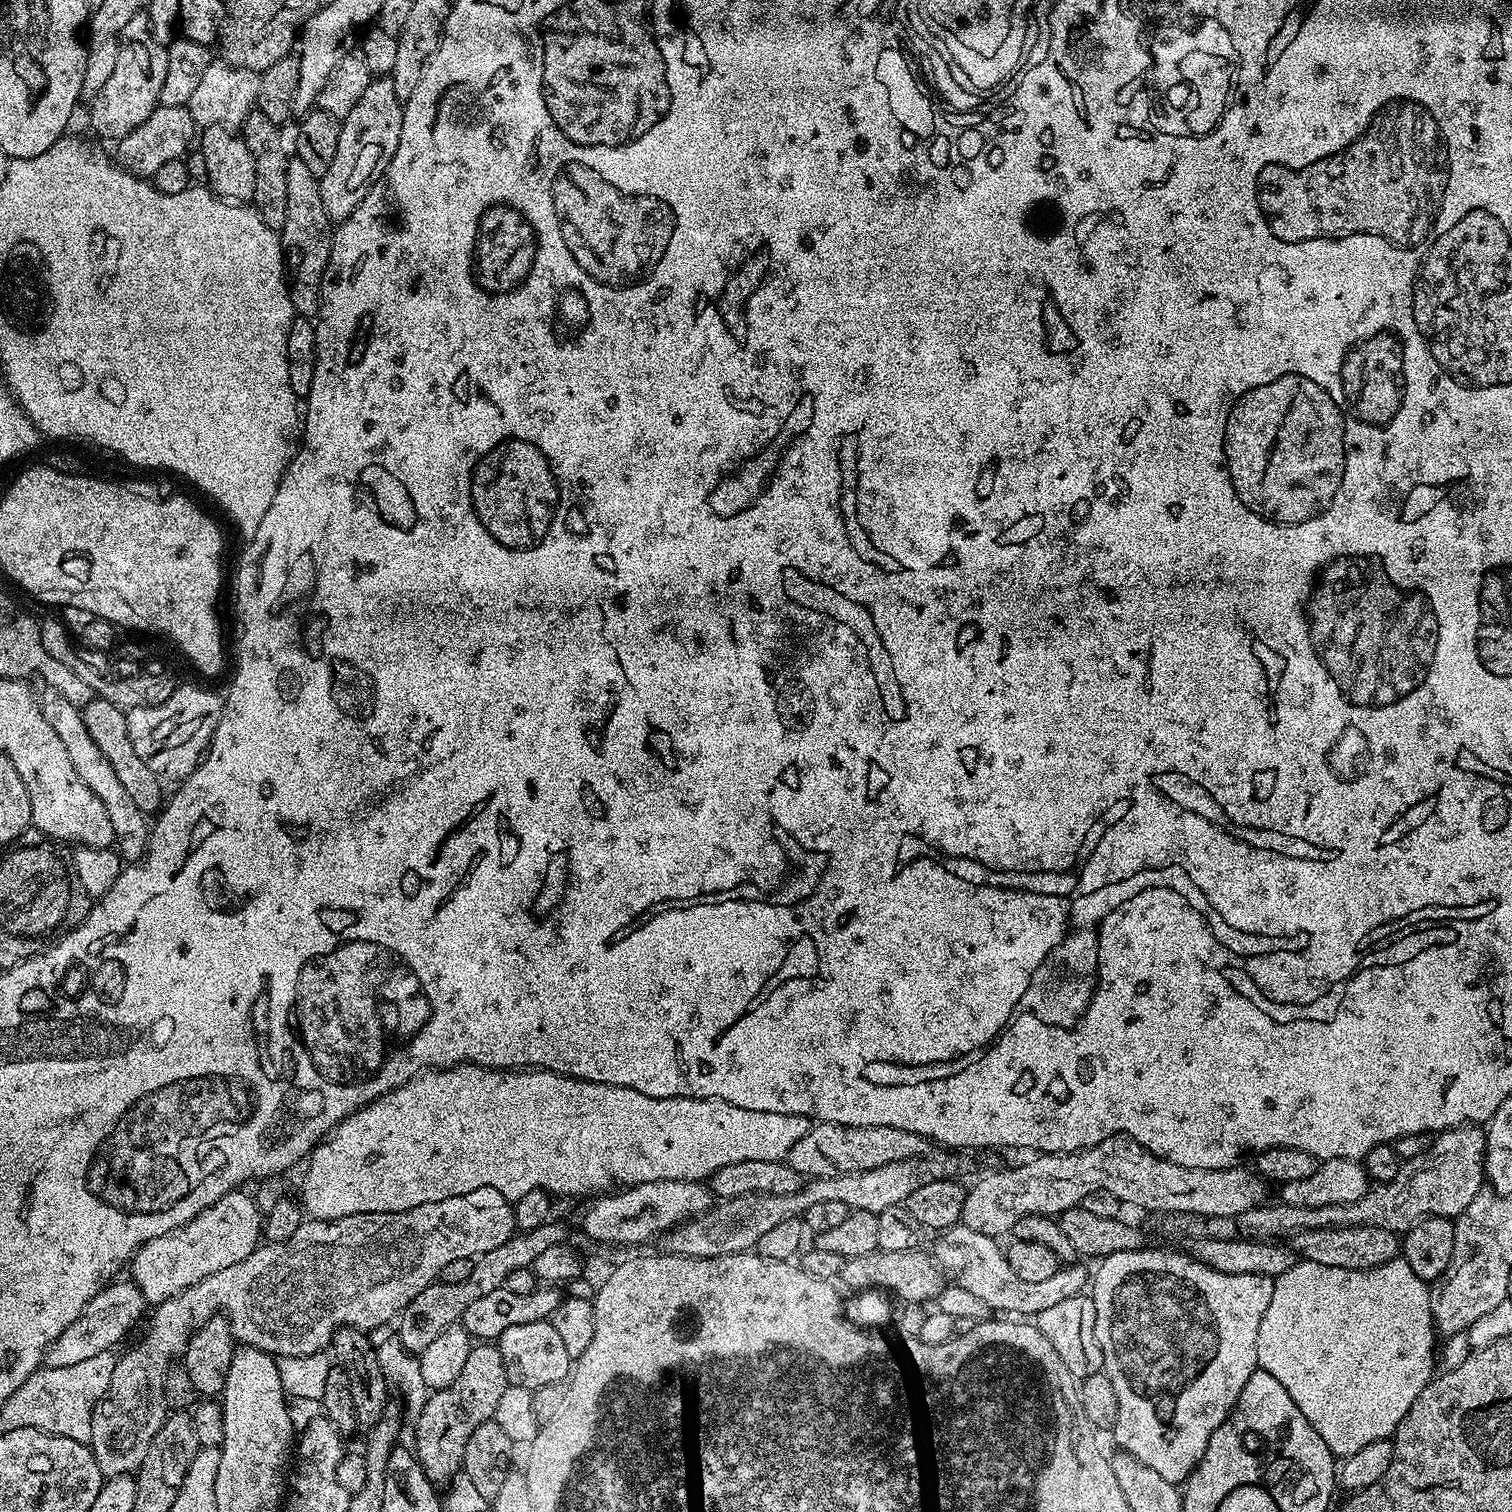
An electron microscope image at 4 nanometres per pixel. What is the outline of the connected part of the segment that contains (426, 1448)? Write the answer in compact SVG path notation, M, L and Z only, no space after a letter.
M492 1342L477 1343L462 1366L462 1374L450 1386L435 1389L425 1402L425 1408L415 1417L416 1444L414 1451L424 1473L434 1482L451 1481L463 1469L466 1442L478 1426L495 1417L498 1401L506 1394L506 1362L502 1362L499 1347Z

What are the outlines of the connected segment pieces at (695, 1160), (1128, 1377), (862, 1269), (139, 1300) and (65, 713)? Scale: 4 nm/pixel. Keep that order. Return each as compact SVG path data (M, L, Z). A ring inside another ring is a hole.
M458 1064L455 1068L445 1068L443 1070L425 1070L419 1076L414 1076L407 1080L402 1086L398 1086L392 1092L387 1092L384 1096L379 1096L377 1100L372 1100L365 1108L359 1108L354 1114L350 1114L340 1123L337 1128L333 1128L327 1137L320 1141L312 1150L311 1156L307 1157L308 1173L304 1176L304 1200L302 1199L302 1208L309 1217L318 1220L337 1220L343 1216L350 1214L366 1214L367 1212L401 1212L402 1210L410 1210L419 1204L426 1202L442 1202L442 1198L450 1198L458 1194L470 1194L470 1190L475 1188L493 1188L498 1190L498 1194L502 1194L510 1201L517 1201L524 1194L530 1194L530 1190L540 1190L547 1192L553 1197L559 1196L584 1196L587 1192L591 1194L600 1194L605 1190L613 1187L612 1180L617 1180L617 1185L631 1186L634 1184L645 1184L646 1182L654 1182L655 1180L695 1180L697 1182L707 1181L718 1170L722 1170L722 1166L734 1166L734 1162L774 1162L775 1160L784 1160L788 1155L790 1146L794 1146L794 1142L806 1134L810 1134L813 1121L806 1119L802 1114L762 1114L762 1110L742 1110L742 1106L730 1106L730 1102L722 1102L721 1100L699 1100L698 1098L690 1098L689 1096L679 1096L678 1098L650 1098L646 1094L642 1094L638 1090L630 1090L622 1086L614 1086L613 1084L595 1084L589 1080L575 1080L572 1076L561 1076L558 1072L549 1072L547 1070L493 1070L484 1068L480 1064Z
M1145 1246L1145 1247L1144 1247L1144 1248L1143 1248L1143 1249L1141 1249L1141 1250L1140 1250L1140 1251L1136 1251L1136 1252L1124 1252L1124 1253L1114 1253L1114 1254L1110 1254L1110 1255L1109 1255L1109 1256L1106 1256L1106 1257L1104 1257L1104 1258L1103 1258L1103 1259L1101 1259L1101 1260L1100 1260L1100 1261L1099 1261L1099 1263L1097 1263L1097 1264L1096 1264L1096 1266L1097 1266L1097 1268L1096 1268L1096 1272L1095 1272L1095 1268L1094 1268L1094 1275L1093 1275L1093 1276L1092 1276L1092 1277L1091 1277L1091 1280L1090 1280L1090 1295L1091 1295L1091 1297L1092 1297L1092 1301L1093 1301L1093 1302L1094 1302L1094 1334L1095 1334L1095 1335L1096 1335L1096 1337L1097 1337L1097 1338L1098 1338L1098 1346L1099 1346L1099 1347L1100 1347L1100 1349L1101 1349L1101 1350L1102 1350L1102 1358L1103 1358L1103 1359L1104 1359L1104 1367L1103 1367L1103 1369L1102 1369L1102 1370L1103 1370L1103 1371L1104 1371L1104 1373L1105 1373L1105 1374L1106 1374L1106 1375L1108 1375L1108 1377L1109 1377L1109 1378L1110 1378L1110 1382L1111 1382L1111 1383L1112 1383L1112 1384L1113 1384L1113 1385L1114 1385L1114 1394L1115 1394L1115 1395L1116 1395L1116 1396L1117 1396L1117 1398L1118 1398L1118 1418L1117 1418L1117 1419L1116 1419L1116 1425L1114 1425L1114 1427L1113 1427L1113 1428L1112 1428L1112 1429L1111 1429L1111 1430L1110 1430L1110 1432L1111 1432L1111 1435L1116 1435L1116 1445L1115 1445L1115 1447L1116 1447L1116 1448L1117 1448L1117 1449L1119 1449L1119 1451L1122 1451L1122 1452L1129 1452L1129 1454L1131 1454L1131 1455L1132 1455L1132 1456L1133 1456L1133 1457L1134 1457L1134 1458L1138 1458L1138 1462L1142 1462L1142 1466L1150 1466L1150 1470L1154 1470L1154 1471L1155 1471L1155 1472L1157 1472L1157 1474L1162 1474L1162 1478L1166 1478L1166 1482L1170 1482L1170 1483L1171 1483L1171 1484L1174 1484L1174 1485L1177 1485L1177 1486L1180 1486L1180 1485L1183 1485L1183 1484L1184 1484L1184 1483L1185 1483L1185 1481L1187 1481L1187 1479L1188 1479L1188 1477L1189 1477L1189 1476L1191 1476L1191 1475L1192 1475L1192 1472L1193 1472L1193 1470L1195 1470L1195 1468L1196 1468L1196 1467L1197 1467L1197 1466L1198 1466L1198 1462L1199 1462L1199 1461L1200 1461L1200 1459L1201 1459L1201 1458L1202 1458L1202 1454L1206 1454L1206 1446L1210 1446L1210 1438L1211 1438L1211 1437L1212 1437L1212 1435L1213 1435L1213 1434L1214 1434L1214 1430L1218 1430L1218 1426L1222 1426L1222 1422L1223 1422L1223 1421L1224 1421L1224 1419L1225 1419L1225 1418L1226 1418L1226 1417L1228 1417L1228 1414L1229 1414L1229 1412L1231 1412L1231 1411L1232 1411L1232 1409L1233 1409L1233 1408L1235 1408L1235 1407L1236 1407L1236 1403L1237 1403L1237 1402L1238 1402L1238 1394L1242 1394L1242 1386L1246 1386L1246 1381L1247 1381L1247 1380L1249 1380L1249 1378L1250 1378L1250 1374L1254 1374L1254 1373L1255 1373L1255 1372L1256 1372L1256 1371L1257 1371L1257 1370L1258 1370L1258 1365L1257 1365L1257 1362L1256 1362L1256 1343L1257 1343L1257 1342L1258 1342L1258 1326L1262 1326L1262 1314L1266 1314L1266 1306L1270 1306L1270 1294L1274 1294L1274 1280L1273 1280L1273 1277L1271 1277L1271 1276L1255 1276L1255 1275L1254 1275L1254 1274L1224 1274L1224 1273L1219 1273L1219 1272L1218 1272L1218 1270L1214 1270L1214 1269L1211 1269L1211 1268L1210 1268L1210 1266L1206 1266L1206 1265L1204 1265L1204 1264L1203 1264L1203 1263L1202 1263L1202 1262L1200 1262L1200 1261L1196 1261L1196 1260L1193 1260L1193 1259L1192 1259L1192 1257L1191 1257L1191 1256L1190 1256L1190 1255L1188 1255L1188 1254L1185 1254L1185 1253L1184 1253L1184 1252L1183 1252L1183 1251L1181 1251L1181 1253L1180 1253L1180 1252L1155 1252L1155 1250L1154 1250L1154 1249L1152 1249L1152 1248L1151 1248L1151 1246Z
M879 1250L861 1256L849 1256L844 1261L838 1277L839 1283L853 1290L881 1289L885 1293L910 1302L924 1304L935 1301L942 1289L942 1273L933 1257L924 1250L910 1252L881 1252Z
M131 1279L119 1280L107 1284L101 1292L94 1294L94 1298L86 1302L82 1314L78 1314L78 1318L74 1318L74 1322L70 1322L70 1326L66 1326L62 1334L58 1334L58 1338L47 1350L47 1367L75 1366L85 1358L94 1358L94 1354L112 1352L115 1344L139 1322L140 1315L142 1320L146 1312L146 1301L142 1290L132 1283Z
M55 694L43 697L42 707L46 722L50 722L50 726L54 726L54 734L62 738L62 746L66 746L66 754L70 754L70 762L74 762L78 778L82 778L82 782L86 782L86 786L90 786L90 790L94 790L94 794L102 798L102 806L106 806L106 814L110 814L110 822L114 825L115 847L121 857L128 862L139 861L148 848L149 821L146 819L146 813L126 792L126 786L122 786L122 782L118 780L118 774L114 774L114 766L110 766L102 750L98 750L94 738L90 738L90 730L86 730L84 725L83 711L77 705L66 702Z

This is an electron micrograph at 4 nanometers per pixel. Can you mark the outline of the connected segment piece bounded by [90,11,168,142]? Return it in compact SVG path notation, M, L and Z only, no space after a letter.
M143 11L134 14L130 22L120 31L120 49L118 62L114 65L110 78L102 86L97 96L91 97L92 128L100 136L111 142L118 142L130 130L142 126L146 118L158 107L162 86L166 76L166 58L168 50L157 42L148 26L148 17Z

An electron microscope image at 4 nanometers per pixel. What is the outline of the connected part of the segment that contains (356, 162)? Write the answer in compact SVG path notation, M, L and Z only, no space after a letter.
M390 78L372 79L370 86L366 86L362 98L358 98L358 106L354 106L354 110L350 110L350 114L342 117L338 151L334 154L334 163L330 165L330 170L326 170L326 174L320 177L322 206L326 206L329 220L343 222L346 218L350 218L350 214L354 214L354 210L358 210L362 198L366 198L366 194L370 194L372 187L384 179L384 171L394 158L394 150L398 150L403 117L404 106L398 98L398 94L394 94L394 82Z

